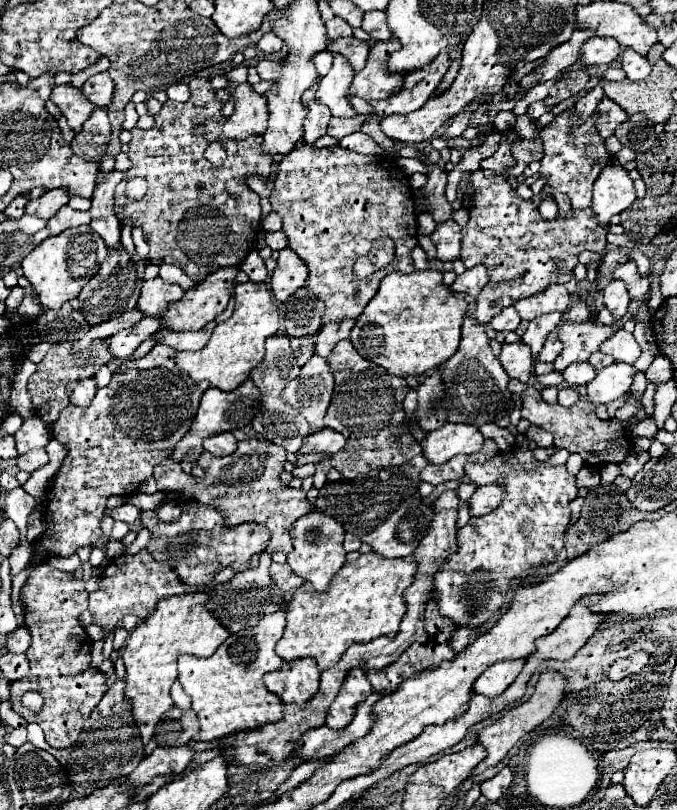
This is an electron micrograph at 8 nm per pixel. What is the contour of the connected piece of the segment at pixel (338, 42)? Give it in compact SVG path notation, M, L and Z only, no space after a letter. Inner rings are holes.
M345 37L345 39L335 39L329 45L331 53L341 53L357 71L361 71L365 67L367 61L367 53L369 53L369 43L367 41L359 41L355 37Z

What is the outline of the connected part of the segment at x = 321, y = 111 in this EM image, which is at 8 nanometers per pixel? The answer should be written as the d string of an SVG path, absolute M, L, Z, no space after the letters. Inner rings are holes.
M317 83L307 89L307 93L303 93L303 105L307 105L307 117L303 121L303 137L305 137L305 143L311 145L315 139L319 139L321 135L325 135L325 129L327 129L327 123L329 123L329 117L331 117L331 111L327 109L327 105L319 105L315 101L315 91L317 91Z

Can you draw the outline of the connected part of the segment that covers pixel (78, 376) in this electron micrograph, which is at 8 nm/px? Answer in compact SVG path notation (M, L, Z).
M101 341L97 343L95 347L83 351L81 355L73 357L69 355L69 349L71 349L71 343L59 343L59 345L53 345L47 355L43 357L43 361L37 365L37 371L29 377L29 393L31 393L31 399L35 403L35 407L39 409L39 405L43 401L49 401L51 403L51 409L47 415L41 415L47 423L53 423L55 417L59 417L61 409L65 409L69 405L69 397L67 397L67 385L65 383L59 383L59 381L83 381L87 377L93 377L99 367L103 363L109 363L111 361L111 353L107 349L107 341Z

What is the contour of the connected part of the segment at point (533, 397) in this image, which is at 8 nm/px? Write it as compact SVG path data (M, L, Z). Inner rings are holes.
M509 381L509 389L511 393L519 393L521 401L523 401L523 411L527 409L527 415L523 415L523 419L531 421L533 425L549 431L555 437L555 447L565 447L571 453L579 453L583 455L583 461L587 465L603 465L603 463L621 463L631 445L627 439L627 429L621 421L617 419L609 419L609 421L601 421L595 415L595 405L589 399L579 399L573 407L561 407L561 405L547 405L539 391L529 385L529 383L521 383L521 381Z

